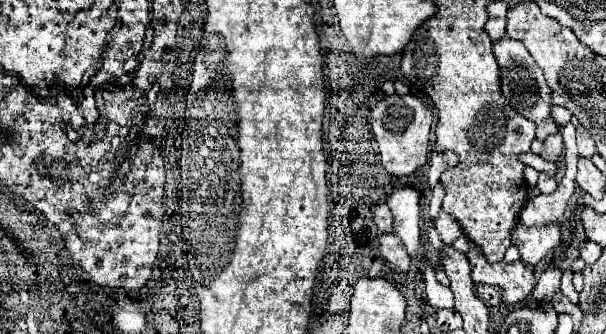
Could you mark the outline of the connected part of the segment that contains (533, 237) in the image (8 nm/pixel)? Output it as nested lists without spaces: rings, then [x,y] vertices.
[[[516,224],[510,236],[512,244],[520,252],[520,260],[528,266],[536,266],[548,252],[556,250],[560,244],[558,226],[522,226]]]

